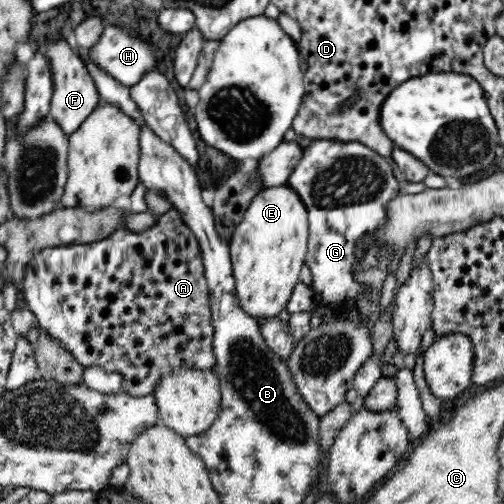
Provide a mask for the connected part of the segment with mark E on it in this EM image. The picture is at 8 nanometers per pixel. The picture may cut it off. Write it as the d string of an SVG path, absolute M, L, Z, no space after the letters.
M286 183L280 186L264 187L248 205L240 224L232 238L228 240L232 270L236 279L236 295L240 297L240 307L258 320L260 317L277 317L291 297L292 289L300 282L299 274L305 265L309 240L308 209L296 189Z

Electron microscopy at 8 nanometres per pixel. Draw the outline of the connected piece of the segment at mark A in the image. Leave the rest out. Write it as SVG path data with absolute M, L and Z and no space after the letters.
M173 208L161 214L155 224L134 232L134 230L120 228L110 237L102 241L93 241L87 244L66 245L56 248L44 248L40 254L36 254L26 266L25 277L20 285L21 298L24 305L35 316L37 325L47 336L61 344L82 368L100 366L107 374L112 372L120 373L124 378L121 390L130 396L140 398L156 392L158 384L165 380L165 377L180 370L194 368L200 371L214 371L216 366L216 355L214 355L214 325L212 325L212 311L210 302L210 291L205 277L205 266L203 263L202 251L196 236L188 229L185 222L180 218L179 212Z

